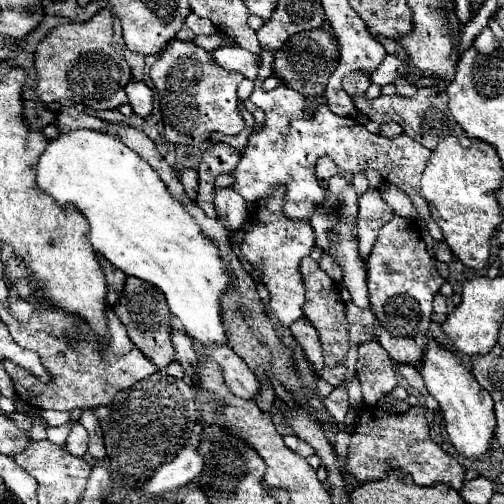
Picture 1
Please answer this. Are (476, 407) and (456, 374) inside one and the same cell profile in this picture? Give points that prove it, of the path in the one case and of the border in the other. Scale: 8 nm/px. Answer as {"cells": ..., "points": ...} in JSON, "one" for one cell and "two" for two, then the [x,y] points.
{"cells":"one","points":[[463,392]]}

